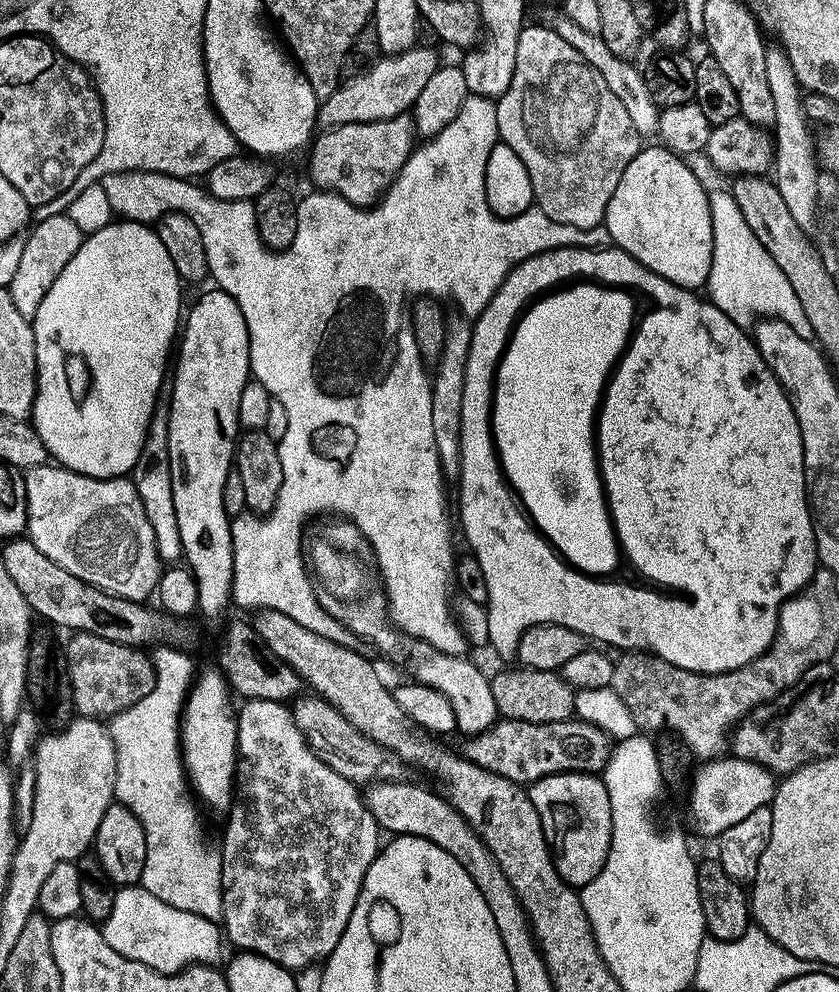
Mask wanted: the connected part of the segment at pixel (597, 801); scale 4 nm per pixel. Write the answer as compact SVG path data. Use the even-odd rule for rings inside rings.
M559 772L535 780L527 794L530 802L534 802L534 810L538 810L544 837L555 853L552 861L560 877L573 886L589 884L606 862L612 837L610 794L603 779L590 772Z

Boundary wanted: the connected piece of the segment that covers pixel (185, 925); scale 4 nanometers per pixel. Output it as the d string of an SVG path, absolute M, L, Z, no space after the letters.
M124 886L117 891L110 916L102 921L102 931L118 954L142 962L156 972L171 974L192 964L221 963L222 928L217 921L178 910L178 906L162 902L162 898L154 898L142 886Z

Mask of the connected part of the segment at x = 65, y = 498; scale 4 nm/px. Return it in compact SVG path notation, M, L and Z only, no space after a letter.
M51 463L29 468L23 477L28 511L26 536L42 554L46 554L46 558L50 558L50 562L58 562L62 570L70 570L70 574L74 574L74 578L82 578L82 582L127 600L144 602L149 599L148 595L151 597L157 591L162 573L160 551L156 548L154 526L150 526L150 518L146 518L142 498L138 498L138 490L131 479L90 478Z

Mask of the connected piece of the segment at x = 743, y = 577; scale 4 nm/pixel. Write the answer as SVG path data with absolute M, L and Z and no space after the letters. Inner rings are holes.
M615 246L555 248L531 256L512 268L494 298L490 298L480 315L475 317L470 358L466 358L466 384L462 386L460 418L472 424L472 432L484 424L484 412L488 412L488 384L492 384L492 364L496 364L496 352L500 352L500 344L504 344L504 332L508 332L508 316L512 316L512 312L516 312L516 308L520 308L520 304L532 296L532 292L540 292L540 288L548 288L548 284L564 280L564 276L600 276L600 280L616 280L616 284L640 284L640 288L648 288L648 292L656 296L656 304L660 304L660 308L656 308L656 312L648 316L648 324L640 328L640 336L636 336L636 344L632 344L632 352L628 352L628 360L624 360L624 368L620 368L620 376L616 376L612 392L608 392L608 408L604 408L604 428L600 428L600 440L604 440L604 476L608 476L608 492L612 492L612 508L616 508L616 516L516 516L516 508L512 508L512 500L508 500L508 492L504 492L504 484L500 484L500 476L496 476L492 444L460 444L460 524L472 547L469 548L471 555L478 558L478 566L482 566L482 575L486 577L488 640L502 659L511 661L516 655L522 634L529 626L561 624L590 636L592 632L594 639L601 640L596 642L609 644L604 645L609 649L650 652L682 670L706 673L738 670L756 660L772 645L780 621L780 607L797 592L803 592L808 579L818 567L814 526L808 506L808 486L804 481L802 434L799 433L798 419L794 416L783 386L756 349L753 337L722 310L718 310L711 299L703 295L700 297L693 289L678 286L646 270L646 266ZM616 496L648 496L648 516L644 516L644 512L628 512L628 504L632 504L632 500L616 500Z

